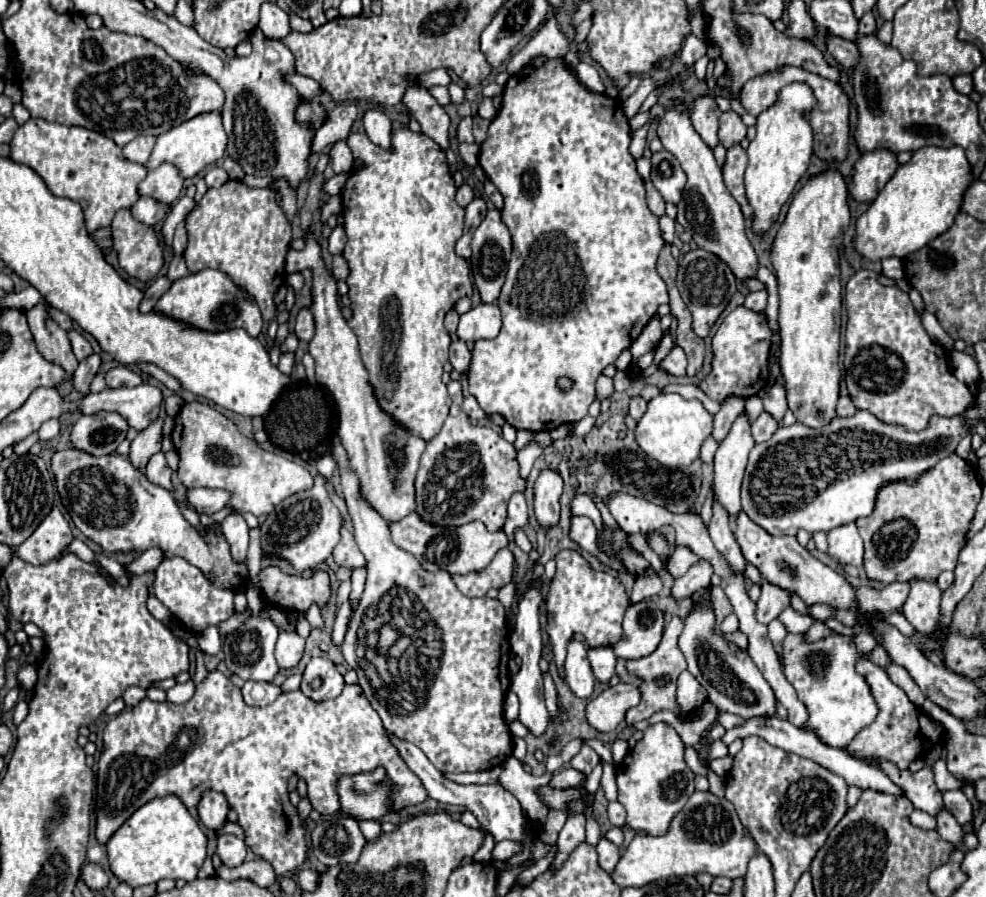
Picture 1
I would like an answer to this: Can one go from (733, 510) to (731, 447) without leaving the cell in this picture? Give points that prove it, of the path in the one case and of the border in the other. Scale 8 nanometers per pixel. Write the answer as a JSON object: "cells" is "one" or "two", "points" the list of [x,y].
{"cells":"one","points":[[724,479]]}

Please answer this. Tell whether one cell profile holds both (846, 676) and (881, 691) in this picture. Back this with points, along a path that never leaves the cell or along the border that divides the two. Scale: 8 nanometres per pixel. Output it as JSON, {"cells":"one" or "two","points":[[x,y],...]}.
{"cells":"two","points":[[878,711],[874,697],[871,697],[870,687],[867,685],[864,677],[856,672],[855,663],[858,660]]}

